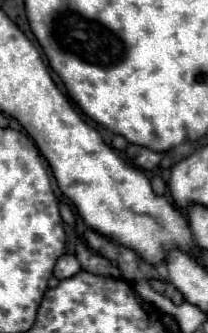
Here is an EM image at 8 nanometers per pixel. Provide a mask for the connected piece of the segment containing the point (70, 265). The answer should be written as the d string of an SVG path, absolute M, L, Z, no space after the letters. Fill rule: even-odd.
M67 253L67 255L63 255L63 257L57 261L55 277L57 277L57 279L67 279L67 277L73 277L75 273L79 273L79 271L81 271L81 265L79 265L77 257L71 255L71 253Z

